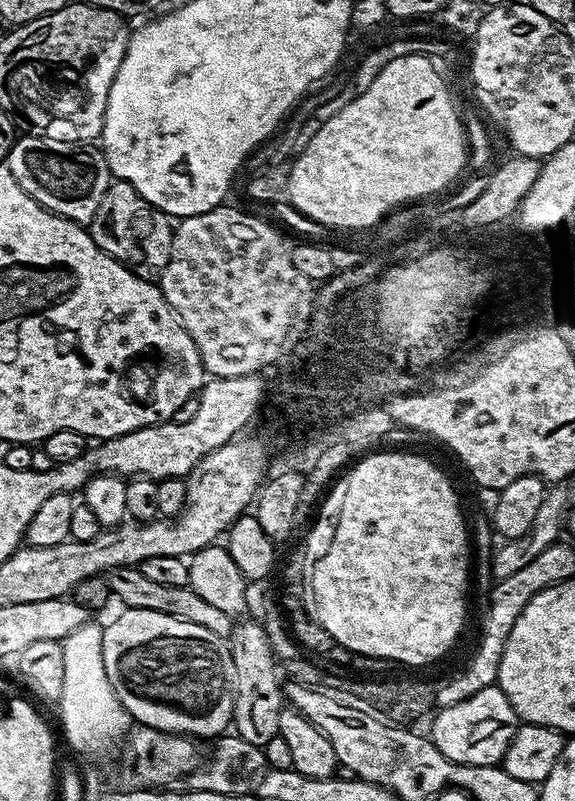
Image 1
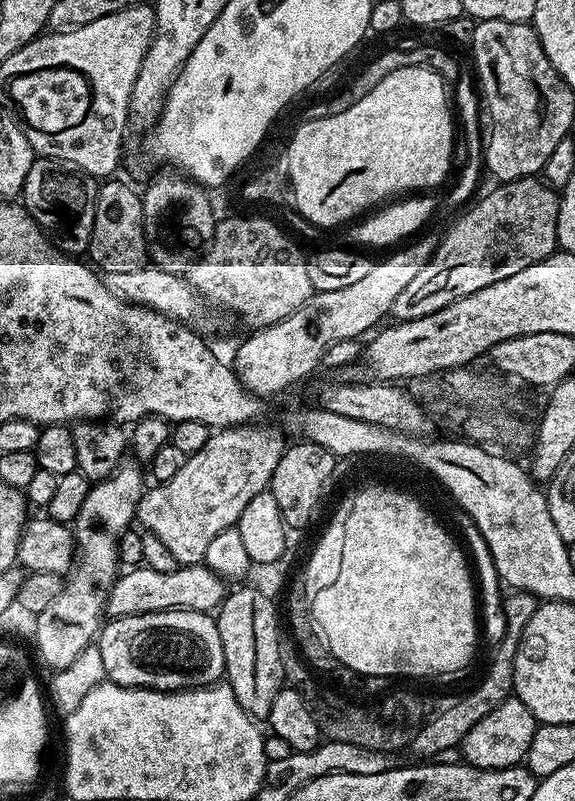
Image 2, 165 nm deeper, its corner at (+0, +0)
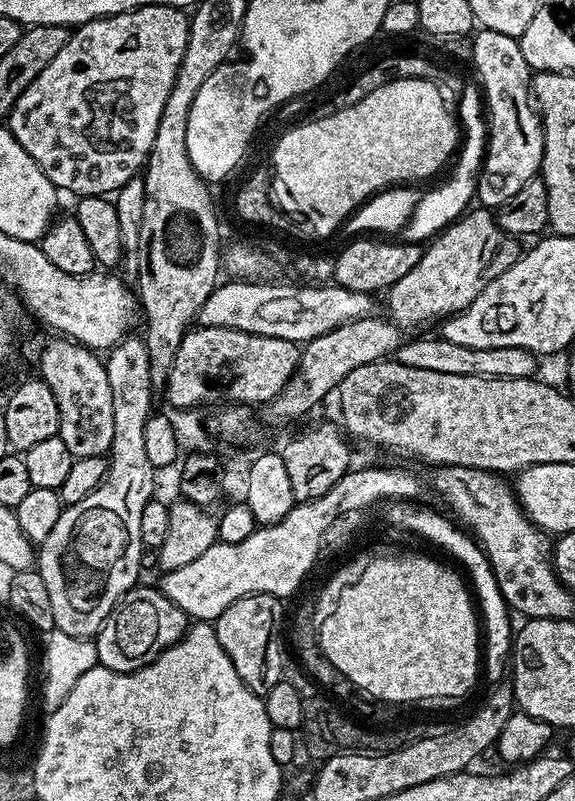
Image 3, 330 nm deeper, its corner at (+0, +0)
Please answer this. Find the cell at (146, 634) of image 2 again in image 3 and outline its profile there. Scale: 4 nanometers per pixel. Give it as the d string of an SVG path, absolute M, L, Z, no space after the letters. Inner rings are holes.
M135 586L121 597L95 635L97 661L115 672L136 672L177 644L189 627L190 617L170 602L159 587Z

